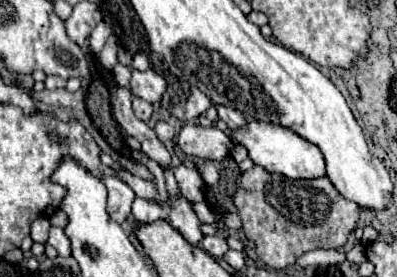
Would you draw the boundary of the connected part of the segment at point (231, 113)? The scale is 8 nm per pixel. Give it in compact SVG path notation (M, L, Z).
M219 105L217 111L219 111L219 119L223 119L229 129L243 129L247 125L247 119L239 111L235 111L235 109Z

